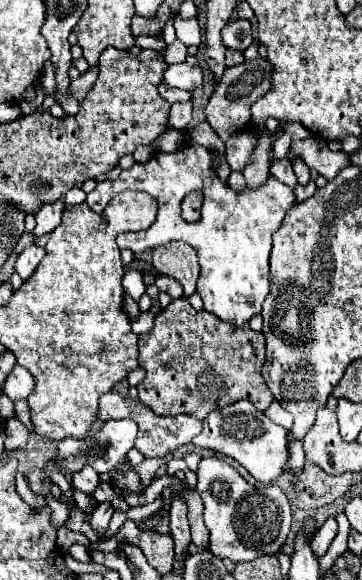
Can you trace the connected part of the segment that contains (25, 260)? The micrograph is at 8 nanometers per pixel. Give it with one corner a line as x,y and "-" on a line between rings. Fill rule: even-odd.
36,244
28,246
28,248
18,256
18,260
16,260
16,272
18,272
18,276
20,276
24,282
30,280
30,276
34,274
34,270
38,268
38,264
40,264
42,258
44,258
44,248
38,248

